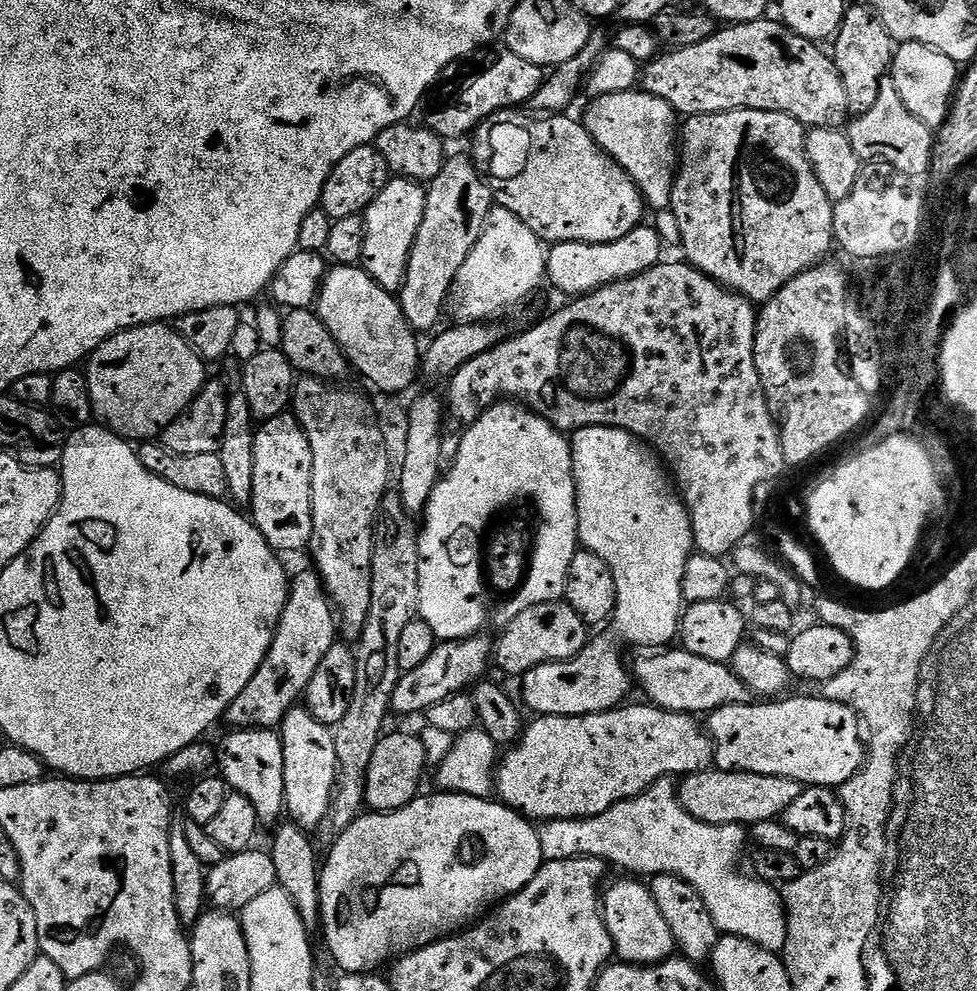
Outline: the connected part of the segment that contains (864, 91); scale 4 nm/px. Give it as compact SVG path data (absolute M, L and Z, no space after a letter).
M849 3L845 7L840 28L835 34L835 44L834 59L838 74L842 74L842 84L846 86L848 111L853 117L862 116L878 102L882 81L892 71L893 38L886 30L880 15L867 3Z

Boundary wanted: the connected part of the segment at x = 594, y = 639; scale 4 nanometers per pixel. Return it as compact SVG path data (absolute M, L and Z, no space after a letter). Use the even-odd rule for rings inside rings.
M577 428L575 432L571 433L570 443L572 445L572 469L574 470L574 482L576 483L579 543L587 551L598 554L598 558L602 558L602 562L606 562L606 566L610 566L610 570L614 574L614 586L616 587L616 608L612 611L612 619L607 621L606 627L603 629L605 632L601 636L593 635L589 639L588 645L574 659L563 660L560 664L543 664L535 668L529 675L523 677L522 684L524 684L525 700L523 700L523 703L525 705L528 703L533 708L533 713L545 716L589 716L592 712L609 712L612 708L621 707L629 699L629 697L627 698L628 691L634 688L634 676L629 665L628 668L624 665L624 648L630 647L631 644L653 644L651 646L653 649L660 650L671 645L677 639L680 631L680 621L686 607L684 576L688 573L688 560L694 554L692 517L689 516L688 508L684 504L679 491L674 487L661 457L649 445L621 428Z

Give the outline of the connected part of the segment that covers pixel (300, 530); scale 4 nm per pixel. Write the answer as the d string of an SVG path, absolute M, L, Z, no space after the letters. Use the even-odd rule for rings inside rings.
M285 414L263 421L254 438L254 494L250 519L277 553L300 552L312 543L312 471L314 454L304 428L295 415Z

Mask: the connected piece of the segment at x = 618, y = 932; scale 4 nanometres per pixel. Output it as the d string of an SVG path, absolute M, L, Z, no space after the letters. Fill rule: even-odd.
M636 878L624 879L628 880L609 883L602 892L604 924L612 935L615 955L625 964L641 966L663 964L673 959L678 945L674 934L670 934L666 918L662 918L662 910L658 910L658 902L654 902L651 887L647 883L639 884Z

